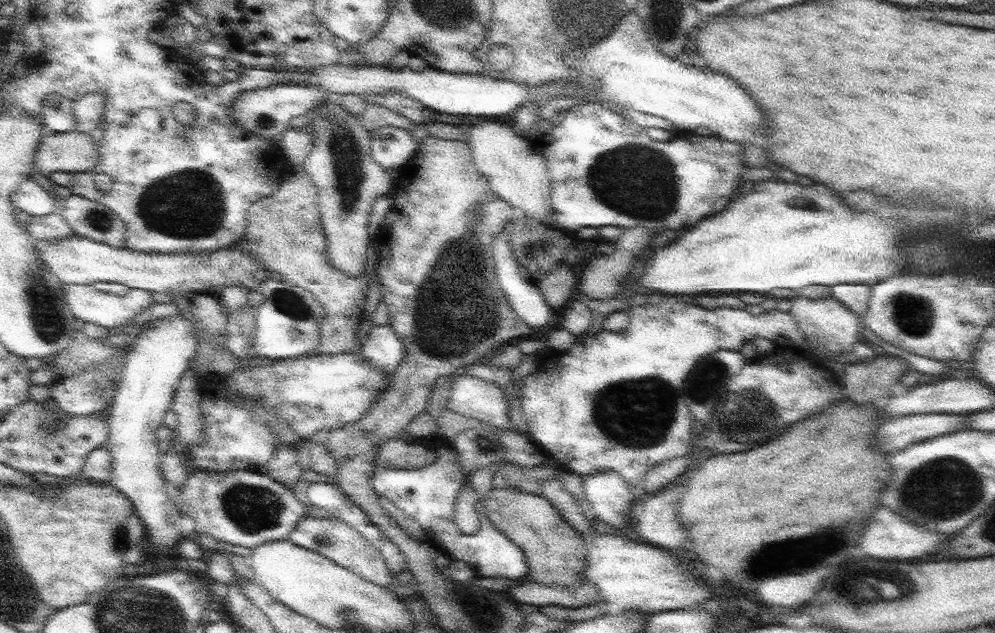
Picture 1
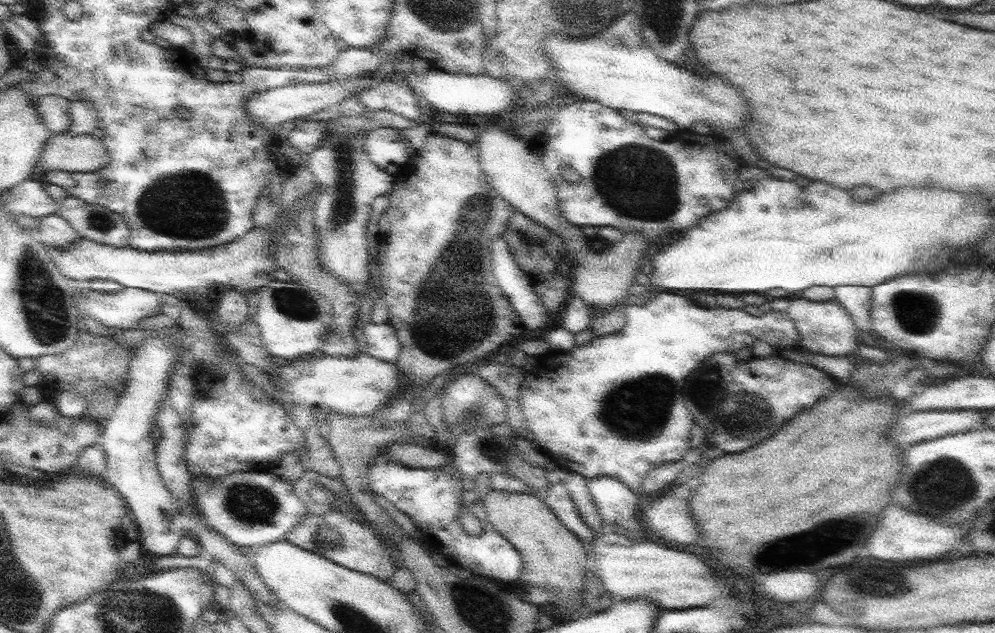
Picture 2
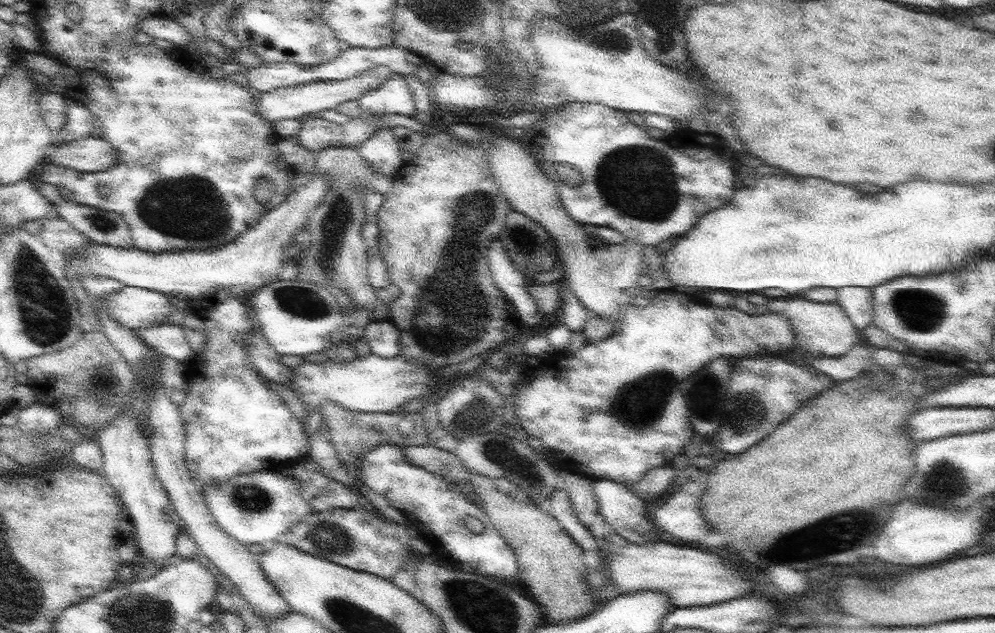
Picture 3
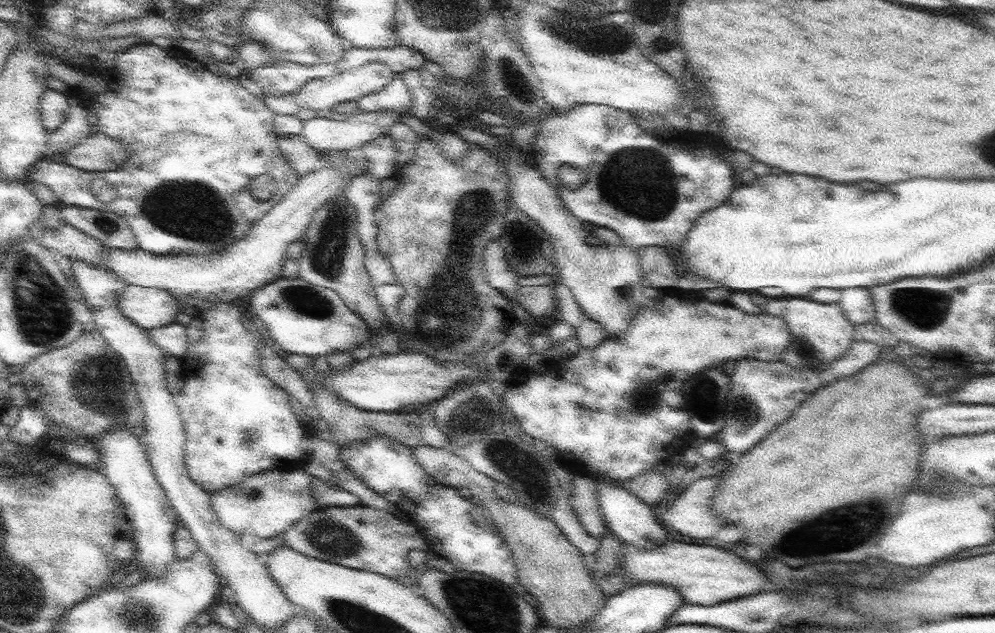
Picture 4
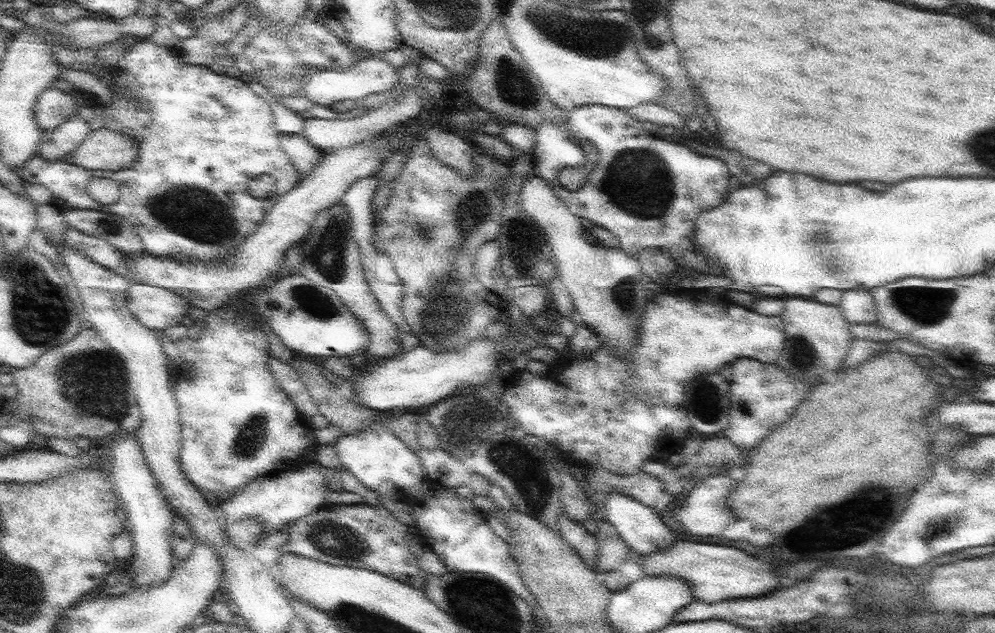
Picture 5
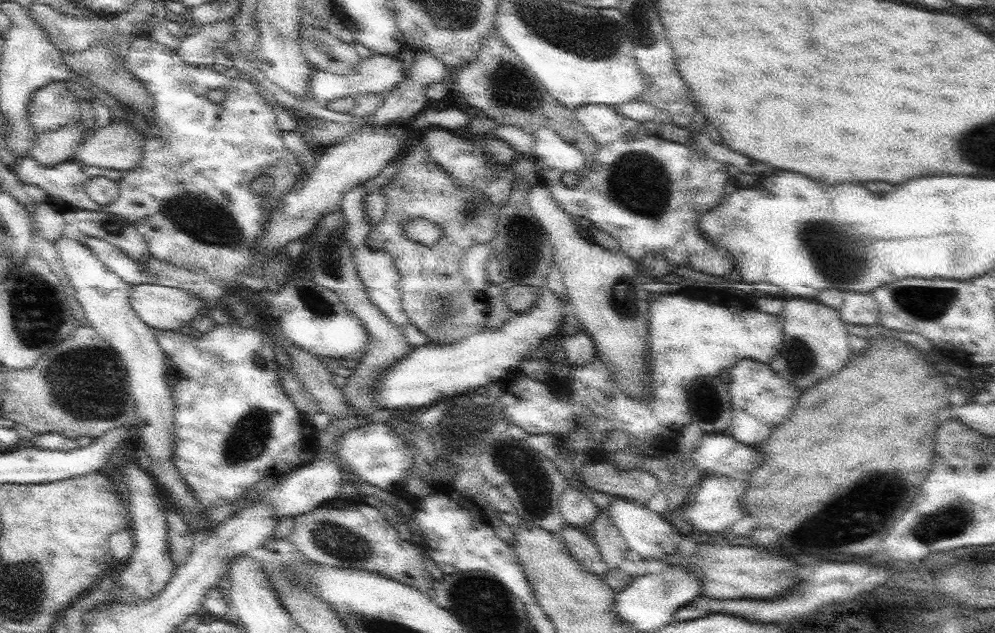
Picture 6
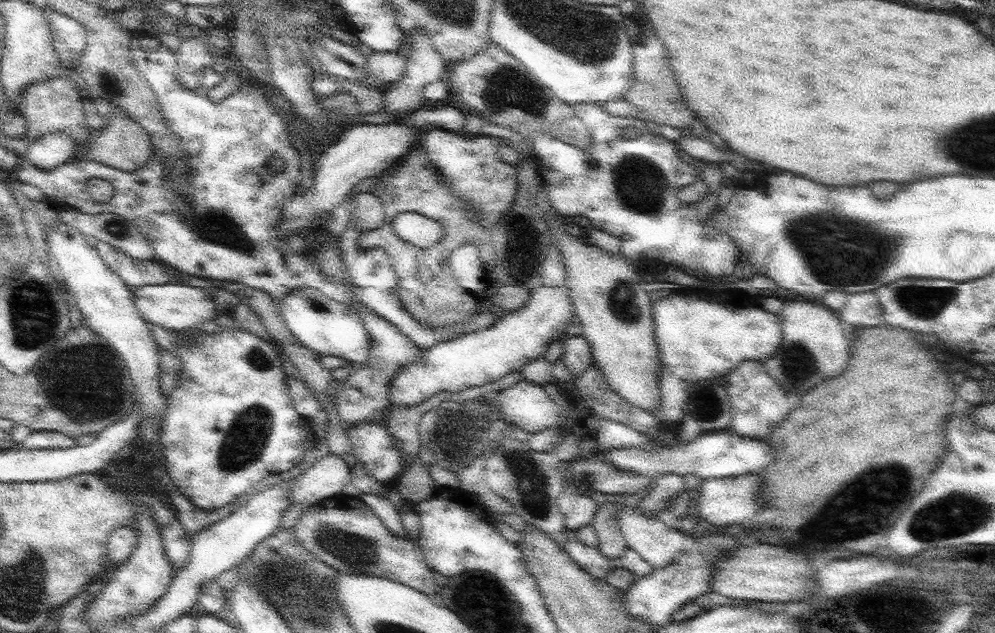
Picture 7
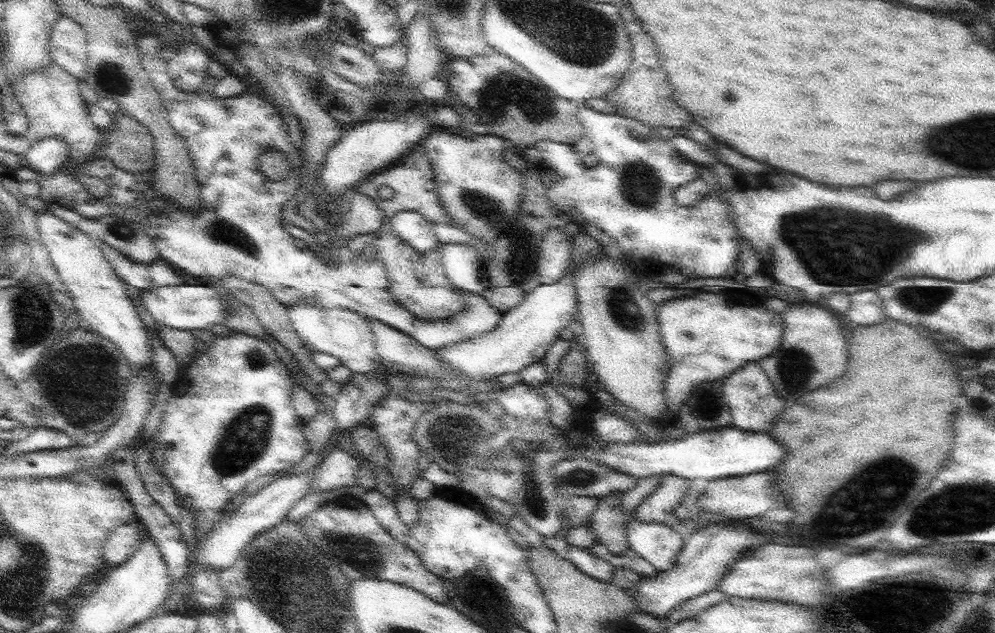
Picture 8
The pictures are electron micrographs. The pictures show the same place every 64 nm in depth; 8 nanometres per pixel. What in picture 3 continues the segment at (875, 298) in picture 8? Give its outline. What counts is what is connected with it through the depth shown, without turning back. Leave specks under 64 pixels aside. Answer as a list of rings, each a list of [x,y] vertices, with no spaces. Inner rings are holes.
[[[847,286],[838,289],[838,300],[842,308],[846,311],[850,320],[859,328],[860,332],[864,328],[873,324],[874,308],[873,308],[873,296],[872,289],[866,287]]]

